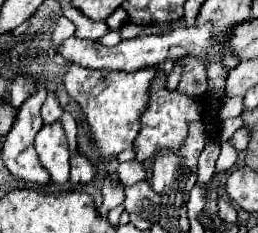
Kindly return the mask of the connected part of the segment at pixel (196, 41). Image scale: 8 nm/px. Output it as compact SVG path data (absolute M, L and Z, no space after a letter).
M210 23L202 25L202 27L180 27L180 29L172 29L168 33L162 35L148 35L148 37L134 37L128 41L120 41L116 47L104 47L98 45L96 41L90 39L78 39L78 37L70 37L62 43L62 47L58 49L58 53L72 61L78 63L82 67L88 69L120 69L120 71L136 71L142 67L154 67L154 65L162 65L166 59L174 59L178 61L184 55L192 55L198 59L208 59L208 77L210 77L210 93L218 95L218 97L226 97L224 95L224 81L226 81L226 69L220 65L222 61L222 45L218 41L212 41L210 37Z

